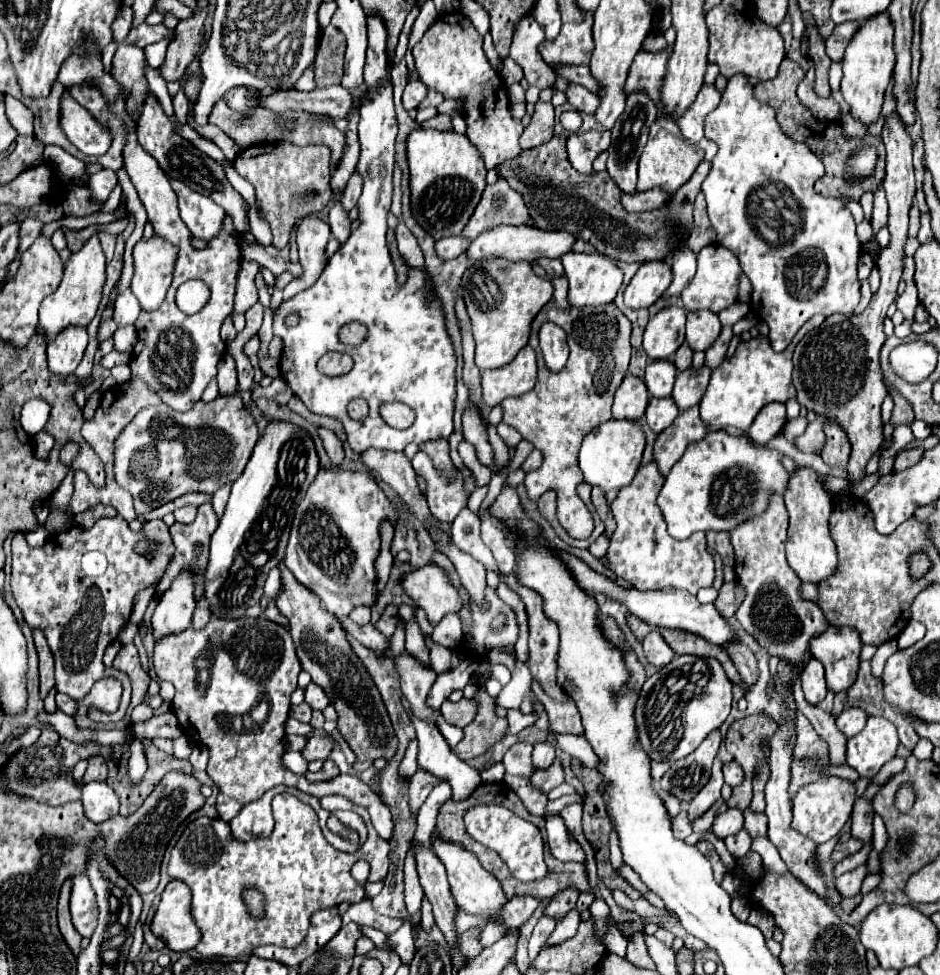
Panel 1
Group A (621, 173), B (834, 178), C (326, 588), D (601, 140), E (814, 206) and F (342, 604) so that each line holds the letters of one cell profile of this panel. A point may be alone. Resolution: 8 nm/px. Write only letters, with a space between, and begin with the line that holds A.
A
B
C F
D
E

